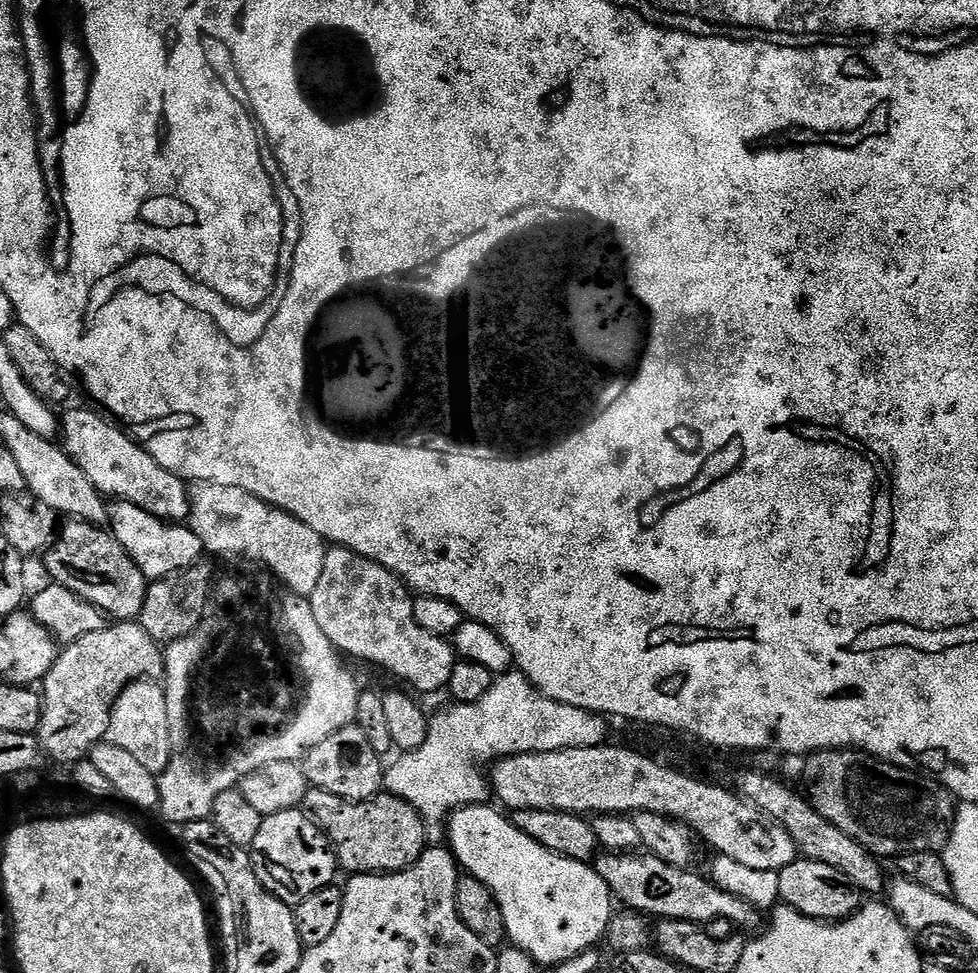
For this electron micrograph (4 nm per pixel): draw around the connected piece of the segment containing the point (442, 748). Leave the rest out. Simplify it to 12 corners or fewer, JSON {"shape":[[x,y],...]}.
{"shape":[[518,670],[429,719],[384,770],[429,845],[490,796],[505,756],[599,748],[603,715]]}

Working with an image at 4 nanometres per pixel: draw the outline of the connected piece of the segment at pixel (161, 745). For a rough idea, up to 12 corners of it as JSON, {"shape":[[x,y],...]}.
{"shape":[[165,689],[122,690],[106,740],[161,774],[174,760]]}

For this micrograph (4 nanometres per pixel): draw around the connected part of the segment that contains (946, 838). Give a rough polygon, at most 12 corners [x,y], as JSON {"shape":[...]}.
{"shape":[[854,748],[803,757],[812,805],[877,858],[939,852],[958,801]]}

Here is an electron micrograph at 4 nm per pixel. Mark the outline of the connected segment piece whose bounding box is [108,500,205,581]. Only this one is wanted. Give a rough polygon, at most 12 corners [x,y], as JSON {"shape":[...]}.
{"shape":[[125,500],[108,504],[112,535],[149,581],[205,555],[191,527]]}

